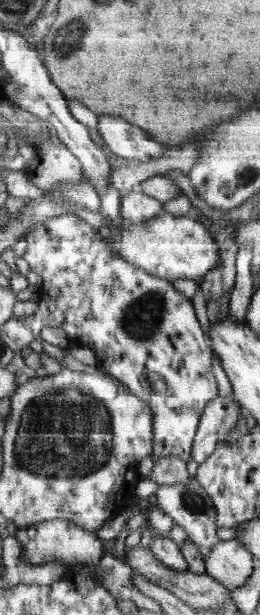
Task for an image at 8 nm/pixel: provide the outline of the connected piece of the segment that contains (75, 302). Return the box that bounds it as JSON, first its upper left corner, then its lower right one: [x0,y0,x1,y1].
[24,214,218,462]

